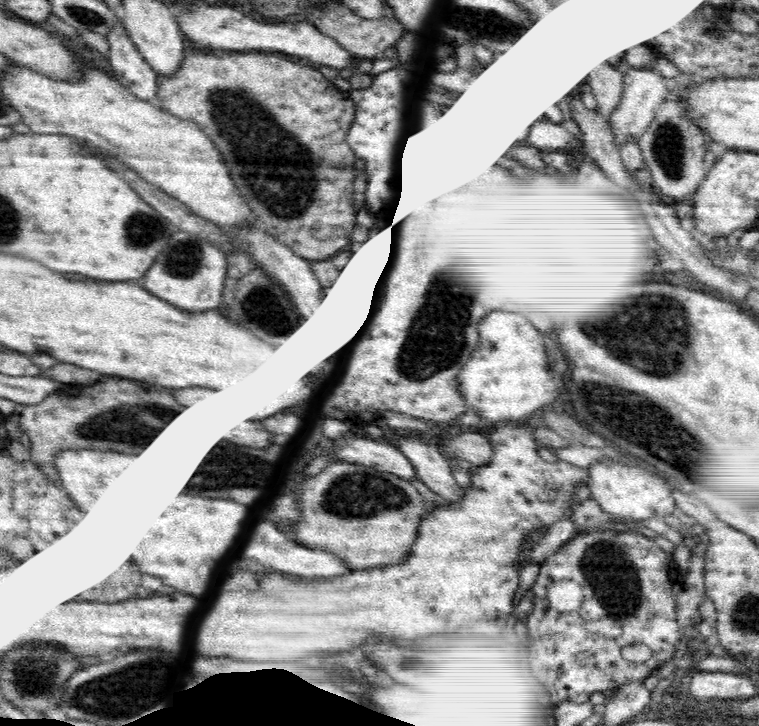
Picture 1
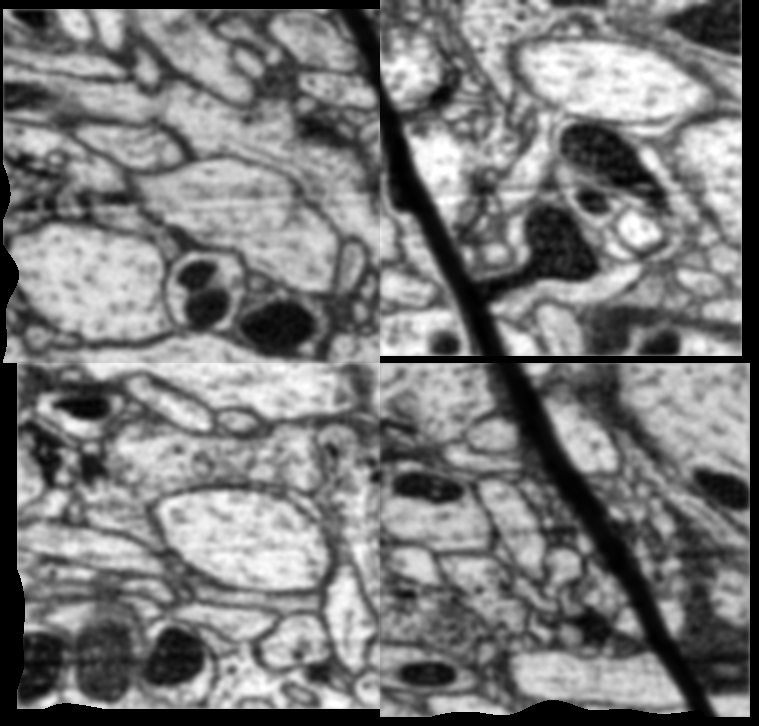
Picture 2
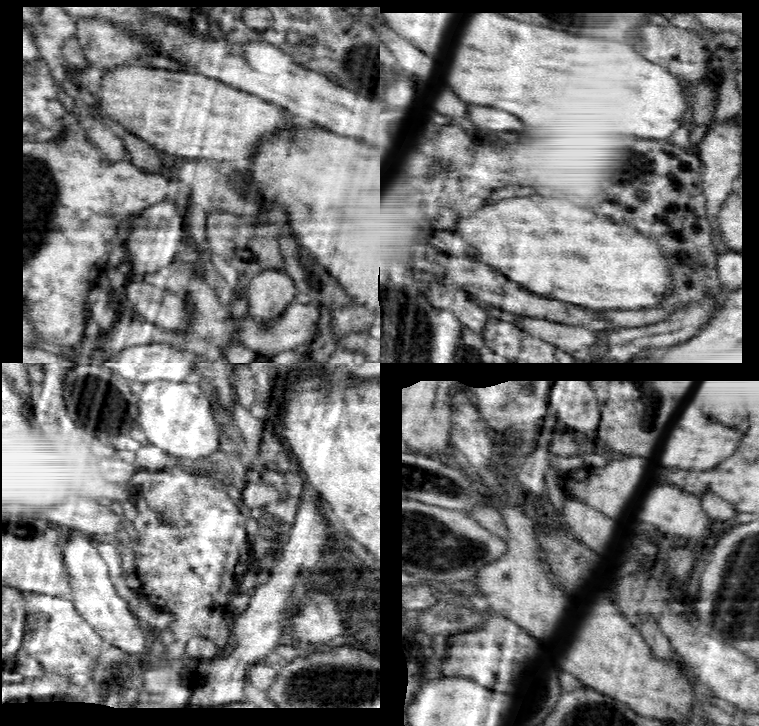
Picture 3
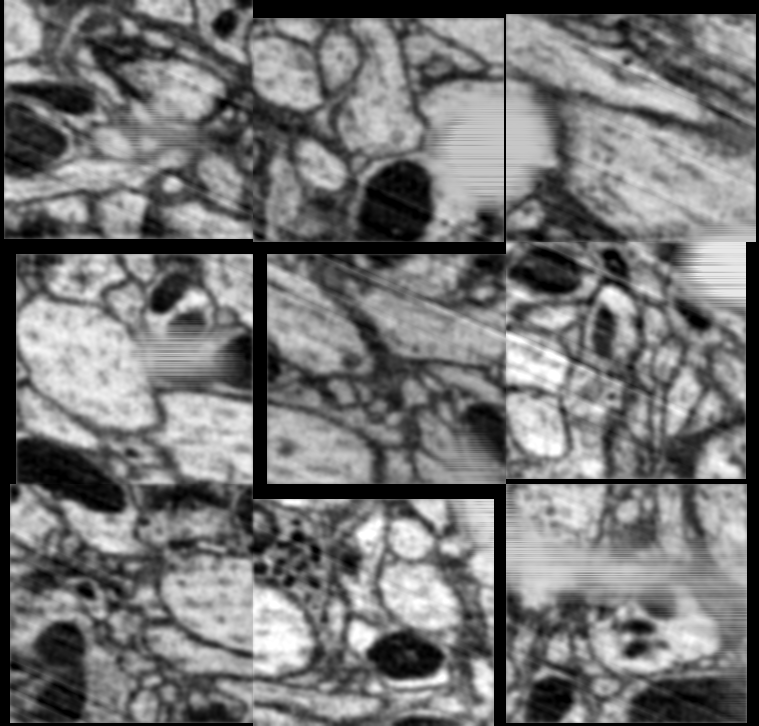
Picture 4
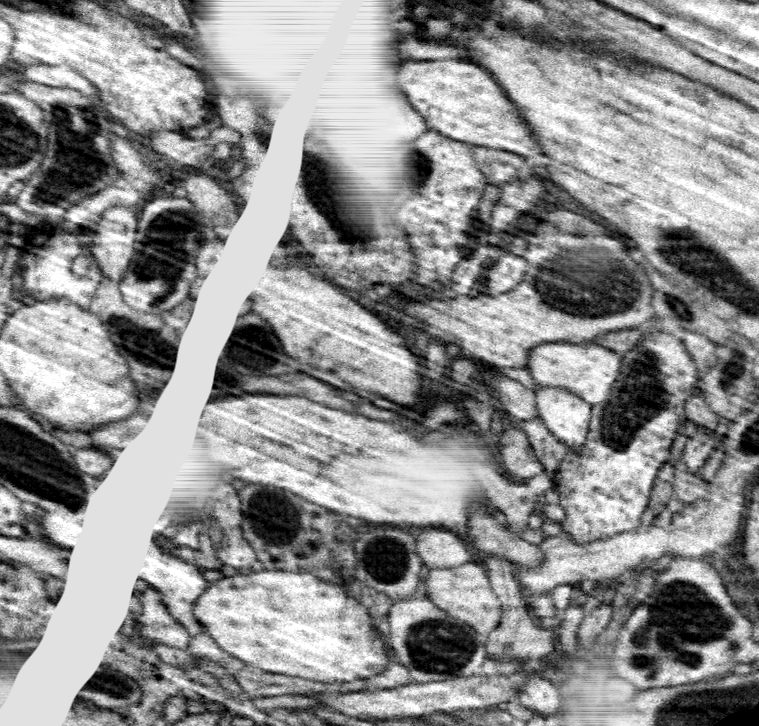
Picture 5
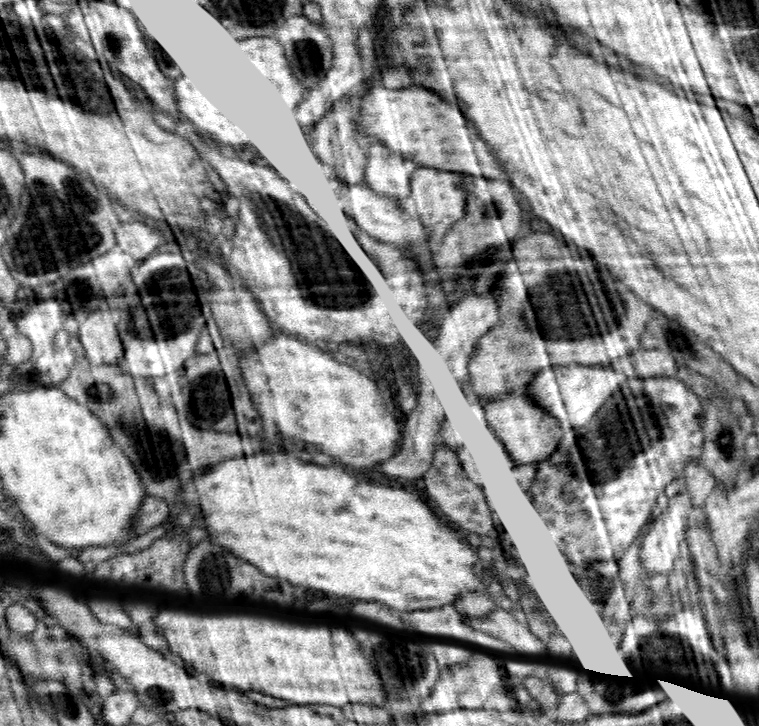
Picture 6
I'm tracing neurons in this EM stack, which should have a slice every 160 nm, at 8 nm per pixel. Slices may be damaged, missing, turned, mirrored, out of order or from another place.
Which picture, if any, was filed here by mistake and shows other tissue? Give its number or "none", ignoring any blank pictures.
none

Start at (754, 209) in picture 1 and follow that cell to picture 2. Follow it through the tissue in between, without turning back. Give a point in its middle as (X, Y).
(638, 230)

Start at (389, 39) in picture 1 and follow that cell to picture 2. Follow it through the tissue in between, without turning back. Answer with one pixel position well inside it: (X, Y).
(316, 44)

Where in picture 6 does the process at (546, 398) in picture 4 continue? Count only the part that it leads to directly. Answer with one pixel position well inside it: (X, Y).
(531, 435)

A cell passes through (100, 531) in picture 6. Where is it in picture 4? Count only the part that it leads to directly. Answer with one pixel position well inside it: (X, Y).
(88, 362)

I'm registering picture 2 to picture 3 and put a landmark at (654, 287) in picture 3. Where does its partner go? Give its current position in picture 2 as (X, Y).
(364, 570)

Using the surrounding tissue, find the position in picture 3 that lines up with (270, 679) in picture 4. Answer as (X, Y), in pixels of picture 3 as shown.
(648, 317)

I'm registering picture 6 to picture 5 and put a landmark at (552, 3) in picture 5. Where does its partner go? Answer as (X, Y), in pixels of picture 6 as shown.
(544, 31)

